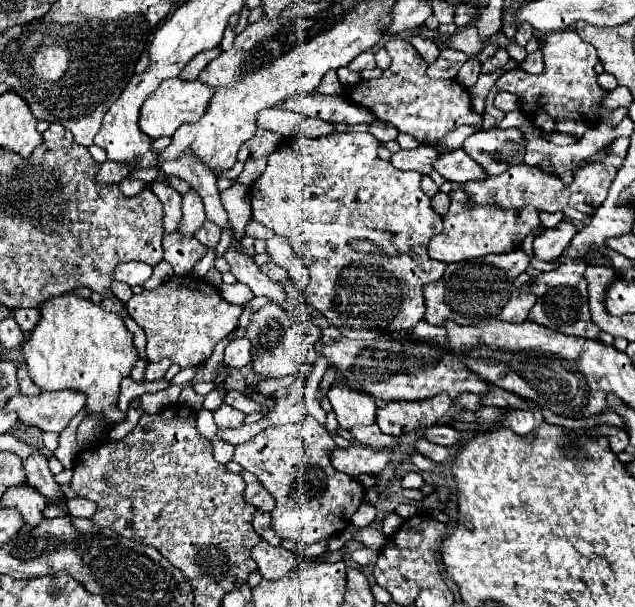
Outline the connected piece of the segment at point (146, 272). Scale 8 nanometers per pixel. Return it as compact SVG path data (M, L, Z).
M138 261L118 265L118 267L116 267L116 275L114 275L116 281L128 283L130 287L142 285L142 283L144 283L146 279L150 279L150 277L152 277L152 267L146 265L146 263L138 263Z

